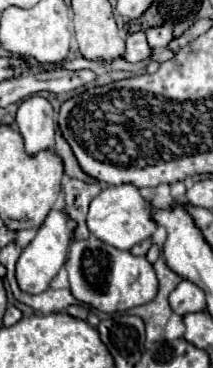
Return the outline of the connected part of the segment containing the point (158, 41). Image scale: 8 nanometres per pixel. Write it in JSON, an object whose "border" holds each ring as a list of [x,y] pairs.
{"border":[[[166,23],[166,25],[160,25],[160,27],[148,29],[146,37],[148,37],[152,49],[164,49],[174,39],[174,29],[172,29],[170,23]]]}

